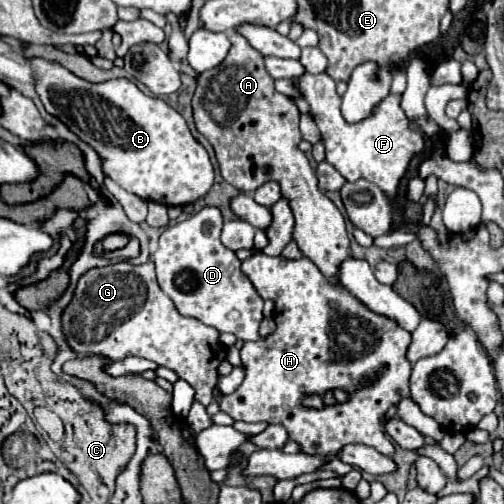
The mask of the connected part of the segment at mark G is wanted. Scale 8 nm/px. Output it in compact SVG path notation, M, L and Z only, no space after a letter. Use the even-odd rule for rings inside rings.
M123 260L117 264L103 266L103 268L87 270L75 286L73 300L61 314L61 328L63 328L69 348L77 354L101 356L109 360L119 360L125 356L147 358L159 366L173 370L181 380L189 382L195 390L197 402L201 402L203 406L209 406L213 402L213 386L219 380L217 366L225 358L225 348L217 340L219 332L211 326L205 326L203 322L195 318L181 316L175 310L175 304L171 302L171 298L157 284L153 260L149 260L147 264L139 264L139 266Z

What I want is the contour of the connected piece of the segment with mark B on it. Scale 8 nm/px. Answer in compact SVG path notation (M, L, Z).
M29 58L29 66L35 74L35 90L45 106L45 110L59 118L73 134L87 142L103 160L103 172L115 180L123 190L151 202L165 206L185 206L203 198L213 186L213 164L207 156L207 150L191 136L183 116L171 108L161 98L149 96L137 88L127 78L115 78L101 84L87 82L73 72L69 72L59 62Z

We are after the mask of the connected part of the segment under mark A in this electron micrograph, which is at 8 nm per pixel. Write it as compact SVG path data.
M227 30L227 38L231 42L227 58L197 76L197 88L191 100L195 126L213 146L223 180L237 190L255 192L269 180L279 182L281 194L289 200L295 216L293 240L331 282L337 282L339 262L349 258L349 236L341 212L317 188L315 170L297 148L301 142L299 110L291 98L275 90L263 56L251 50L249 42L235 30Z

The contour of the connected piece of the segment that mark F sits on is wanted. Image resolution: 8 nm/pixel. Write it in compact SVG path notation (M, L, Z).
M303 74L297 78L295 88L309 104L309 114L315 120L321 140L325 146L325 160L335 166L335 170L347 180L357 182L359 178L365 178L373 184L377 184L389 198L395 198L399 180L403 178L409 160L419 154L425 146L425 138L417 130L409 126L409 120L405 118L403 110L399 108L399 96L389 94L379 104L375 104L373 114L363 118L357 124L349 124L343 120L339 106L341 96L335 92L335 80L323 74Z

